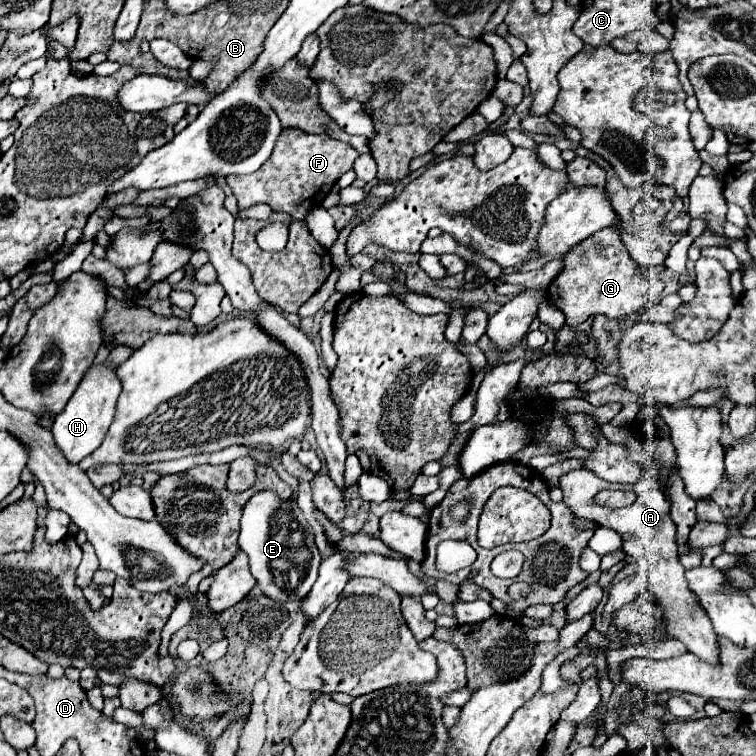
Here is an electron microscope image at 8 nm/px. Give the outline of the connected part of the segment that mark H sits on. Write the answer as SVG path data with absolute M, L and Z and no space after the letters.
M95 365L85 373L81 385L69 399L67 407L55 417L55 423L51 427L53 439L57 447L61 447L61 453L65 455L65 459L69 459L69 463L79 463L101 445L105 431L113 421L119 393L121 393L121 381L115 375L115 367Z

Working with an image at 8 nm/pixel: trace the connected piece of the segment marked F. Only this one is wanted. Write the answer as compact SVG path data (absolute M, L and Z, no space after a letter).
M283 129L273 155L251 175L227 175L225 181L237 197L239 207L267 203L273 211L285 211L293 219L303 221L311 209L319 207L337 179L353 169L353 161L359 153L341 141L327 135L311 135L301 129Z

